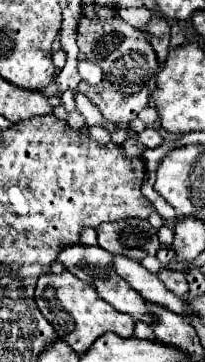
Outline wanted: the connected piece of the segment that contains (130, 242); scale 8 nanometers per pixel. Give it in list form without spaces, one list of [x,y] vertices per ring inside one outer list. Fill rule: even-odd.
[[[149,220],[103,222],[103,226],[97,228],[97,244],[111,254],[121,254],[137,262],[145,256],[155,256],[161,248],[157,230]]]

